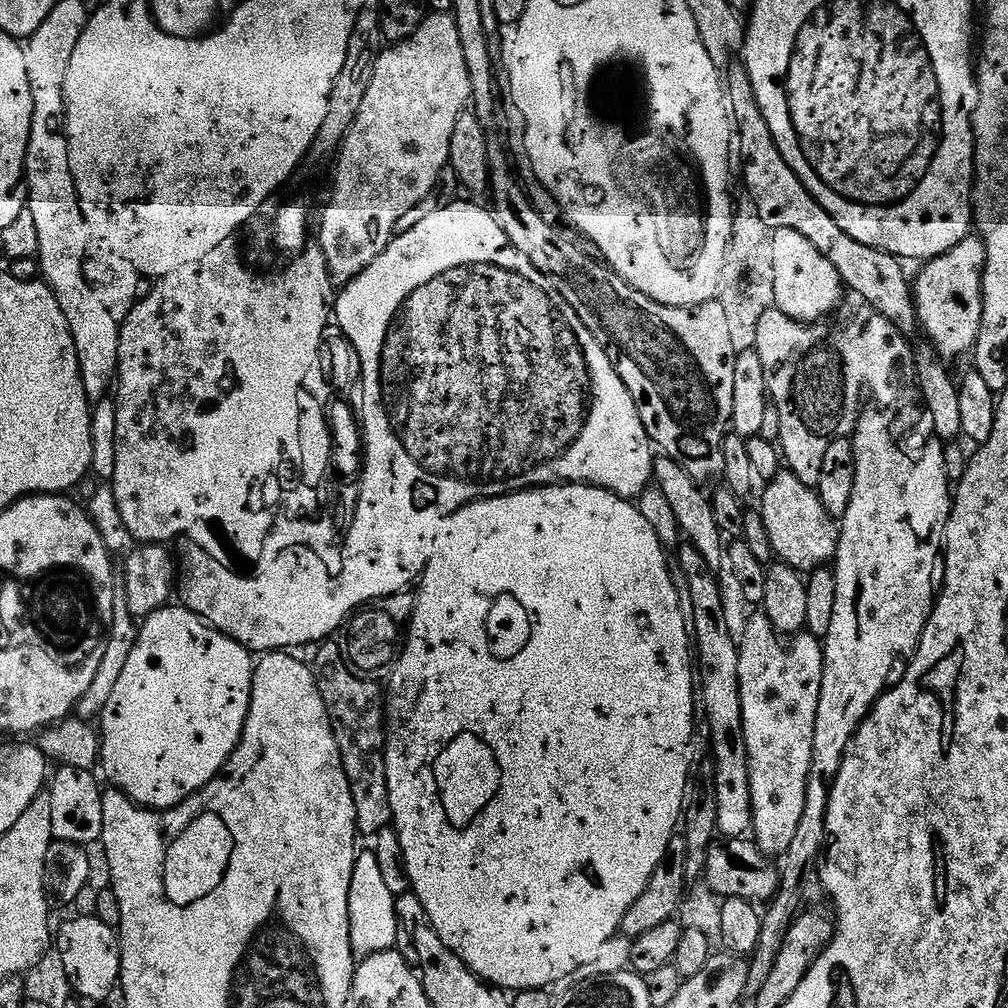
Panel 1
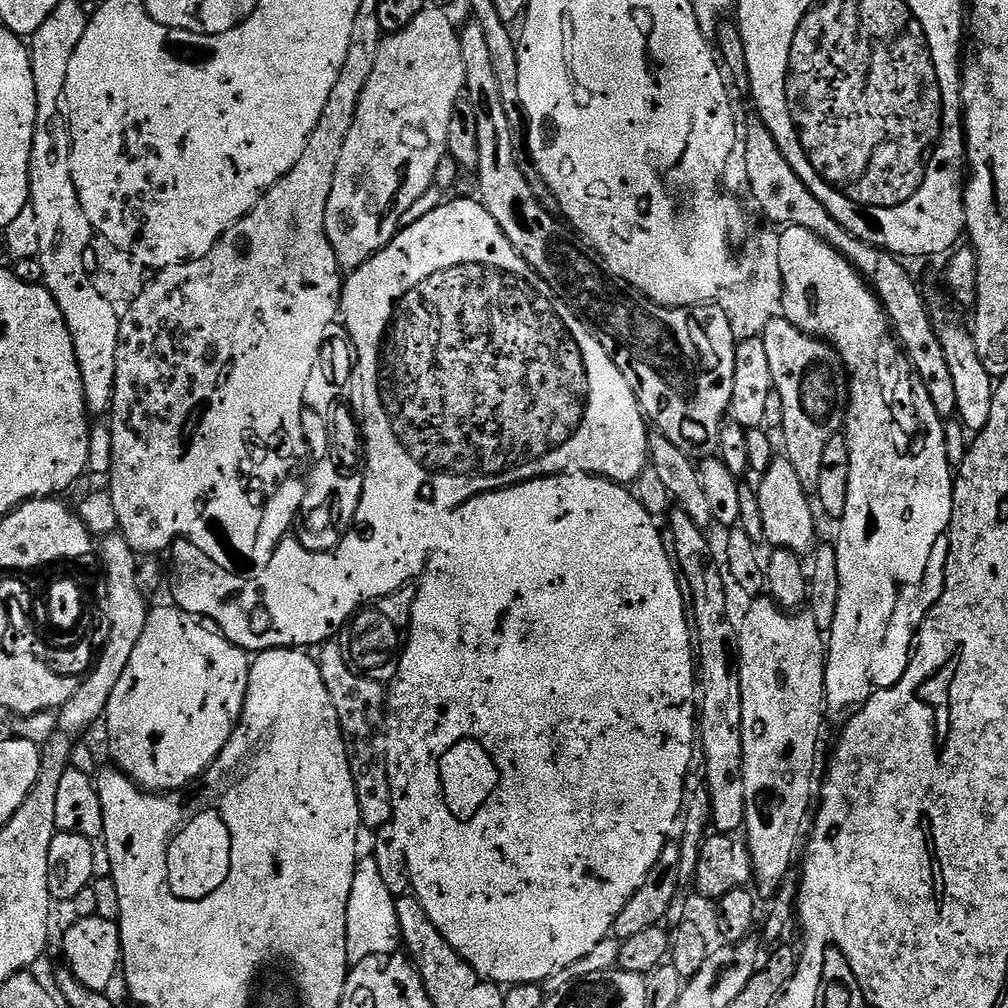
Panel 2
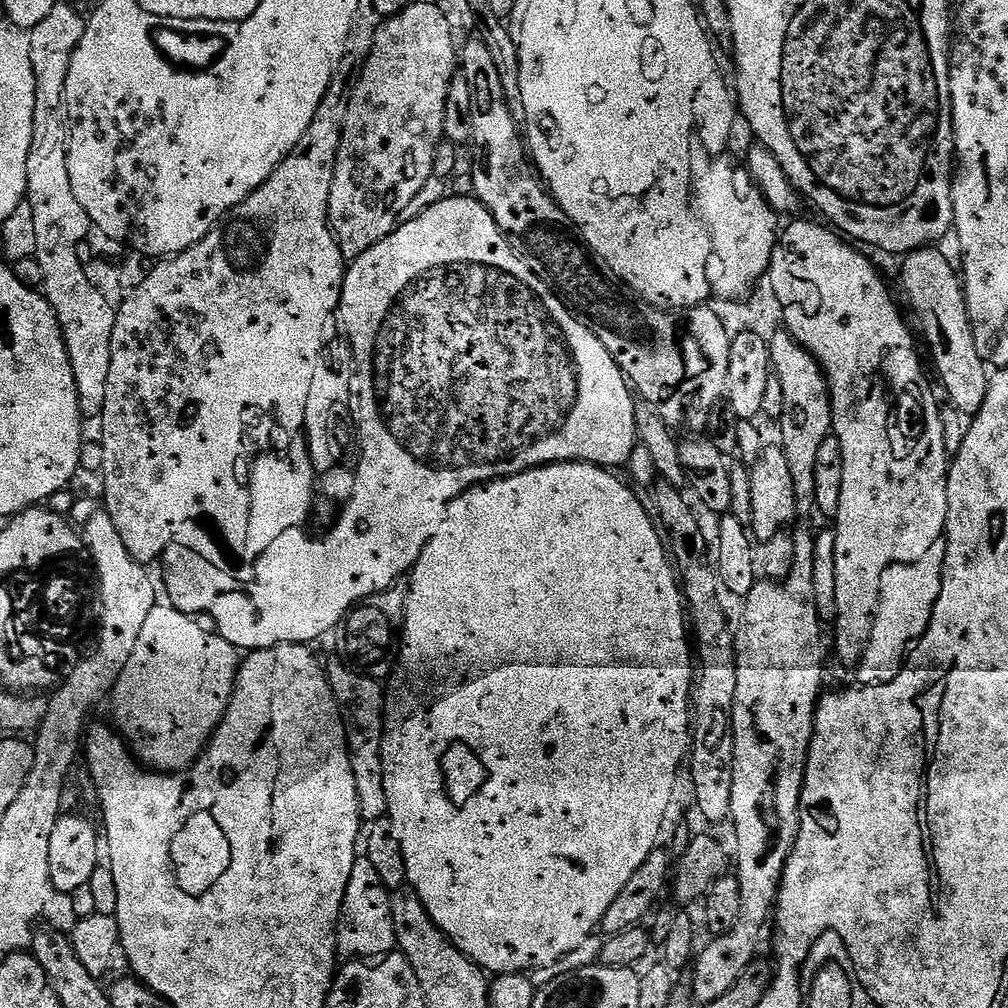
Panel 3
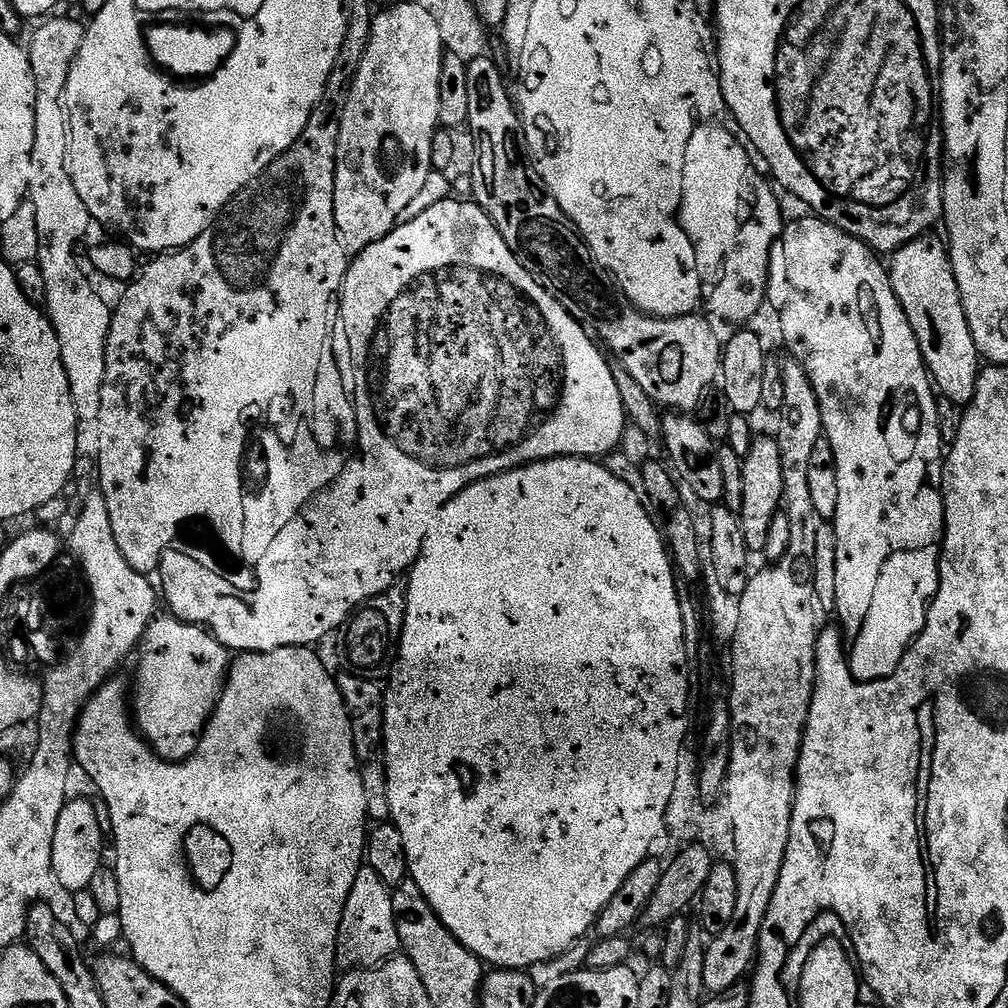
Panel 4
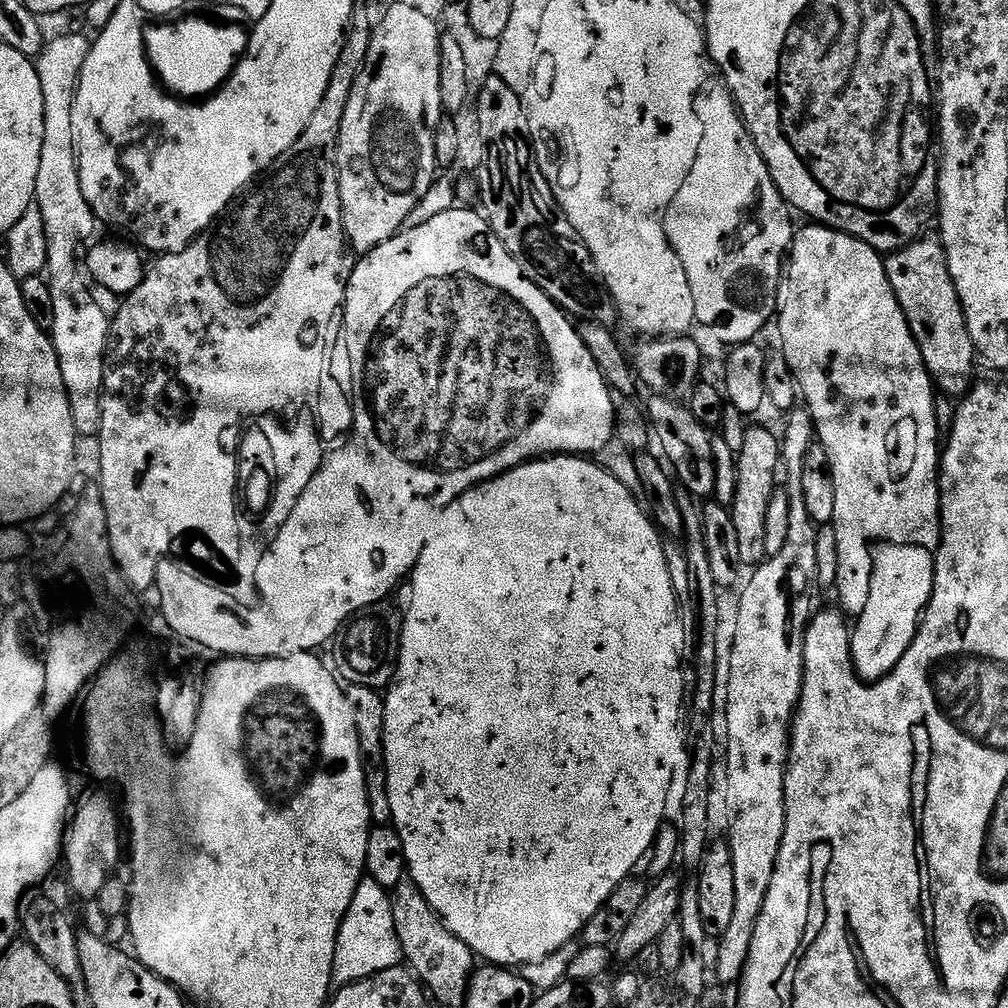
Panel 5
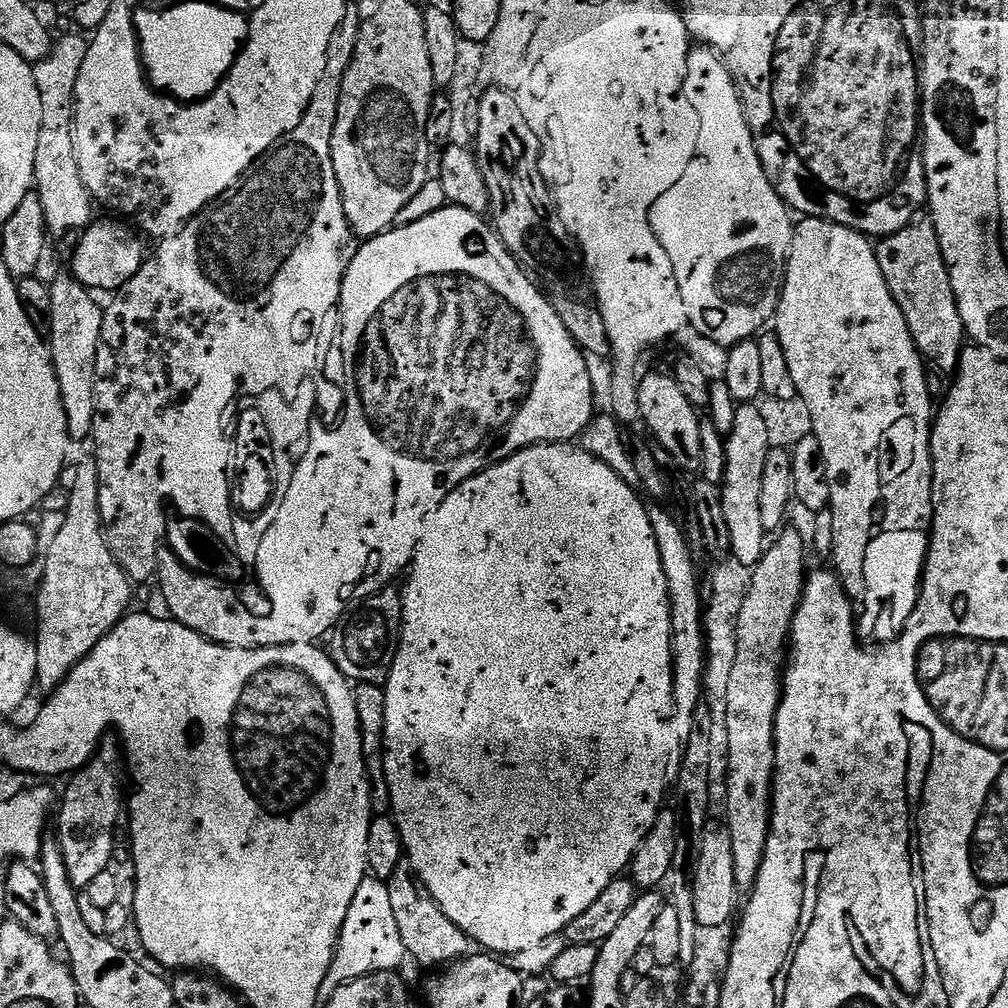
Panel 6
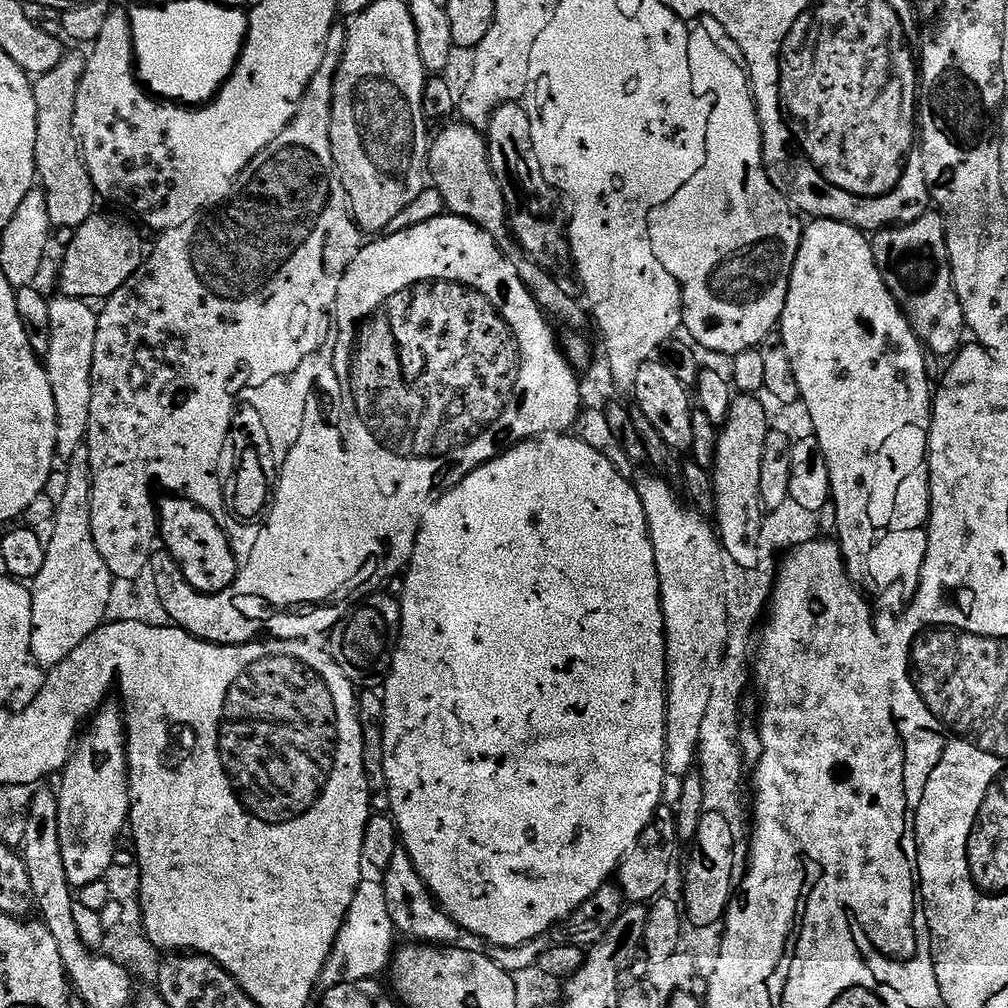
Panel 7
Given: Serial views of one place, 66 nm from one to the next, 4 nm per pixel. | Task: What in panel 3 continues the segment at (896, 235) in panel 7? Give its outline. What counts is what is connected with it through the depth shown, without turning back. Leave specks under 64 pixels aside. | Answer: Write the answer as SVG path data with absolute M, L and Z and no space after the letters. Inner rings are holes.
M929 246L917 248L915 252L907 253L903 257L904 265L900 268L900 284L908 295L908 304L920 323L920 332L928 343L928 352L932 355L932 364L940 375L940 384L948 395L947 403L961 411L966 417L973 417L982 410L986 402L986 390L990 379L989 369L984 359L978 354L978 346L974 342L972 323L968 317L968 307L964 301L964 285L961 277L952 269L952 264L939 252L939 247Z

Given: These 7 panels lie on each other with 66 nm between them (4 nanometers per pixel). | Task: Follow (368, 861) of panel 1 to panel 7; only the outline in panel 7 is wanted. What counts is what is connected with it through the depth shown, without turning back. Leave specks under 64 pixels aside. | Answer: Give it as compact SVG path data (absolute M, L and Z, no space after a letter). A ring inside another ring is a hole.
M361 879L358 890L354 894L354 902L350 906L348 917L340 928L336 945L332 948L320 975L321 989L327 990L339 984L353 984L359 980L379 977L379 972L383 968L385 971L394 959L398 929L390 914L386 890L379 879L368 879Z

